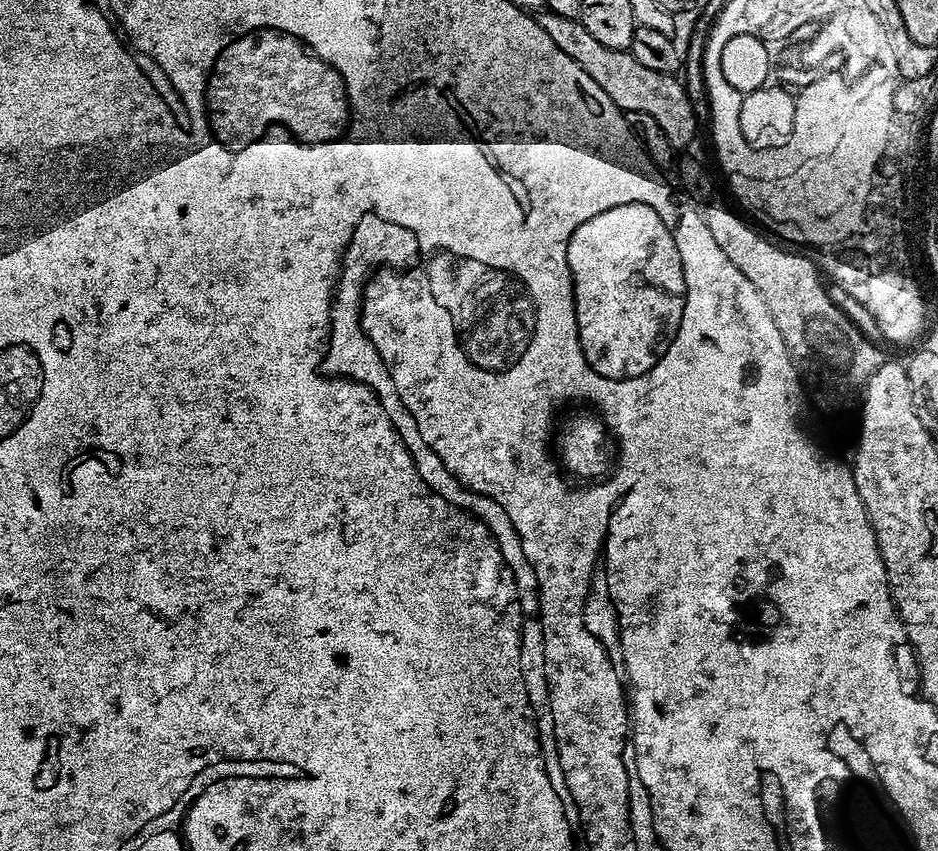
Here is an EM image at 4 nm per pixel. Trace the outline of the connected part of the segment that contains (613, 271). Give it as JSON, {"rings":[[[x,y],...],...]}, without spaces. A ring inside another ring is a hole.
{"rings":[[[620,200],[620,204],[608,204],[608,208],[592,212],[592,216],[584,216],[584,220],[580,220],[580,224],[568,232],[568,240],[564,240],[564,276],[568,276],[572,328],[576,328],[576,348],[580,348],[584,368],[588,368],[592,376],[608,380],[608,384],[628,384],[628,380],[644,380],[644,376],[652,376],[652,372],[664,364],[664,356],[672,352],[672,344],[676,344],[676,336],[680,336],[680,328],[684,328],[684,316],[688,316],[688,268],[684,268],[684,252],[680,252],[680,244],[676,244],[672,224],[660,216],[660,208],[656,208],[656,204],[648,204],[648,200]]]}

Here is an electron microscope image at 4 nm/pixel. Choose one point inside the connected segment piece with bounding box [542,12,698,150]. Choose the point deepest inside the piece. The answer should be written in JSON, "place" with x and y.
{"place":[631,86]}

